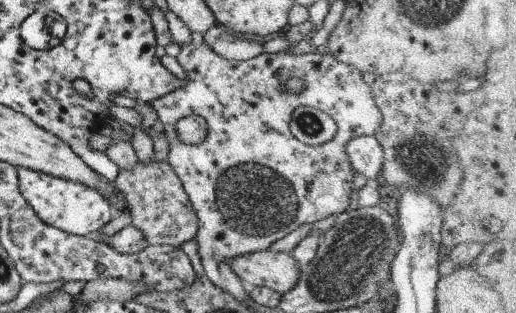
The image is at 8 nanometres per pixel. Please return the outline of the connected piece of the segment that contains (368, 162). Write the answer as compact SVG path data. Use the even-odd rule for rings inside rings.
M362 135L351 138L345 144L345 156L353 172L366 177L368 184L375 184L375 178L380 174L383 156L381 146L373 135Z

